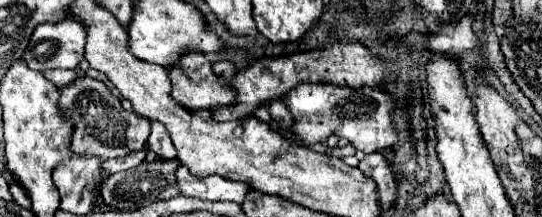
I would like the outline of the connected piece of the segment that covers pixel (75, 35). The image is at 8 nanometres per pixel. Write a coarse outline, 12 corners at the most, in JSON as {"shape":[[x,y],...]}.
{"shape":[[74,18],[38,24],[24,62],[76,68],[86,28]]}

